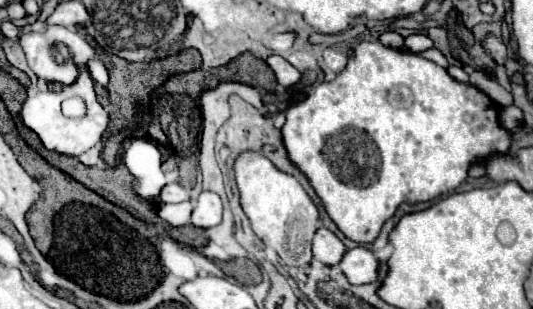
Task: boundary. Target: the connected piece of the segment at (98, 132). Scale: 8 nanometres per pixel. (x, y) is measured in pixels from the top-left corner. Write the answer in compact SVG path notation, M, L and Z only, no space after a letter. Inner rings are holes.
M86 67L80 69L78 79L70 87L64 87L60 93L46 91L46 93L28 95L22 105L22 119L24 119L24 125L40 137L42 145L48 151L56 151L56 153L72 155L72 157L78 157L84 151L88 151L90 147L100 143L109 123L109 115L96 99L96 93L92 87L92 77ZM68 97L80 97L84 101L86 113L80 119L72 119L62 113L62 101L66 101Z

